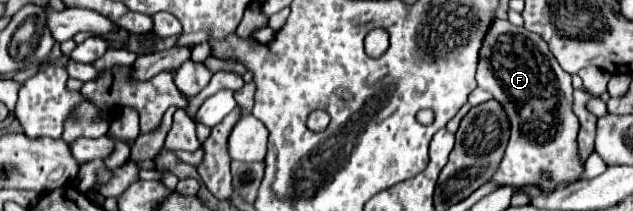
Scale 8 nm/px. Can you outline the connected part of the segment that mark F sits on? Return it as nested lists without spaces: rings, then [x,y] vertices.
[[[494,17],[480,47],[476,81],[480,89],[488,91],[504,107],[510,119],[510,141],[500,161],[500,167],[492,175],[490,183],[512,185],[512,187],[534,185],[542,193],[552,193],[560,185],[570,185],[580,181],[584,173],[584,161],[580,159],[578,141],[576,141],[580,131],[580,121],[572,111],[572,103],[574,103],[572,77],[560,67],[560,63],[554,59],[552,51],[548,49],[548,45],[542,41],[540,35],[524,27],[516,27],[510,21],[502,21]]]

